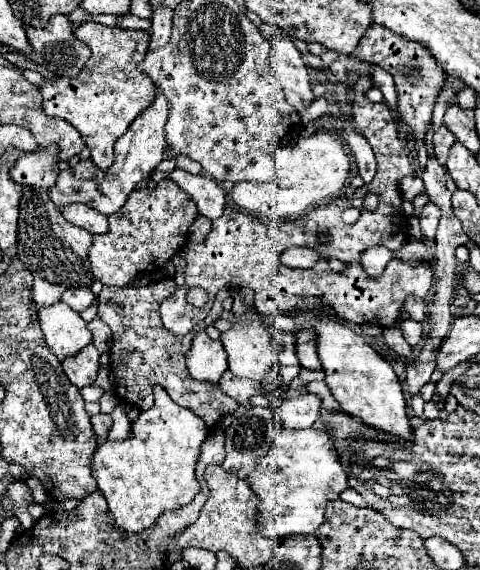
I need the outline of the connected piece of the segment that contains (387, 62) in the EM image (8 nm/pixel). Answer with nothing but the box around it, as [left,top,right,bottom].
[351,42,445,170]

